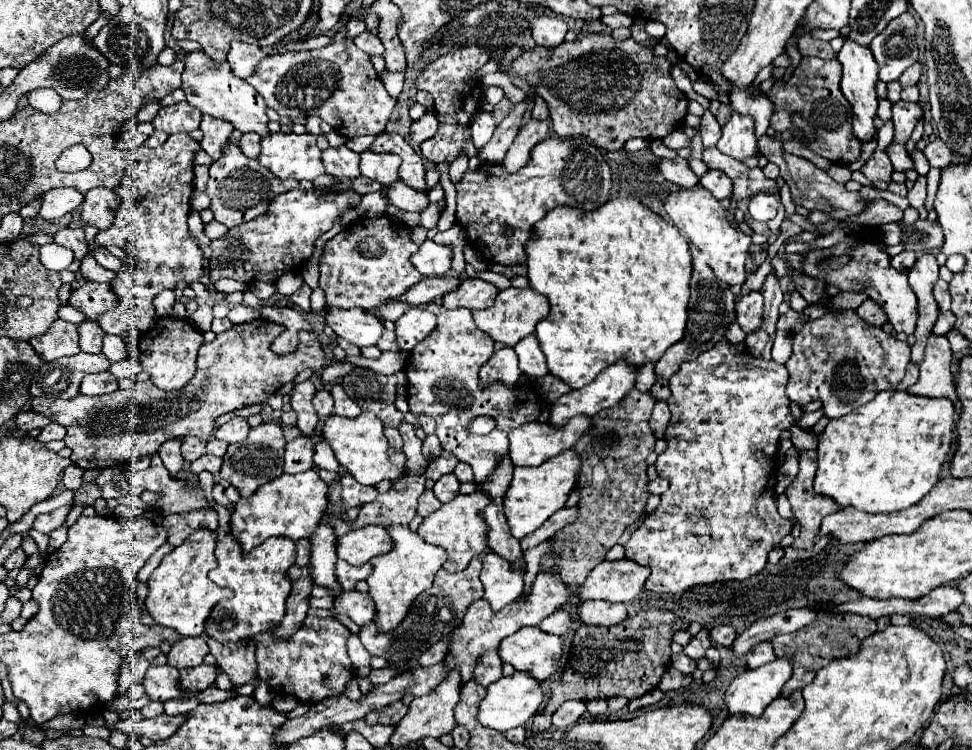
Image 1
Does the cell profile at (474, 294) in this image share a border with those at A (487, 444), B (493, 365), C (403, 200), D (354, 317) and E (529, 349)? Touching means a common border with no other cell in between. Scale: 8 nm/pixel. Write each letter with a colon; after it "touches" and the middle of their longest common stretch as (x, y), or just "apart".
A: touches (459, 307)
B: apart
C: apart
D: apart
E: apart

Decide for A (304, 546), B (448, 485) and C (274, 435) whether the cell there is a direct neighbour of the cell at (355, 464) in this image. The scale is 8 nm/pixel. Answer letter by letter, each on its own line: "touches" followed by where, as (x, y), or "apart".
A: apart
B: apart
C: apart

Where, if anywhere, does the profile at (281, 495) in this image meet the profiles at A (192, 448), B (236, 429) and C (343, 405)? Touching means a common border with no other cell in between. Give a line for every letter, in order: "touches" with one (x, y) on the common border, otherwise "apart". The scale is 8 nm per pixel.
A: apart
B: apart
C: apart

